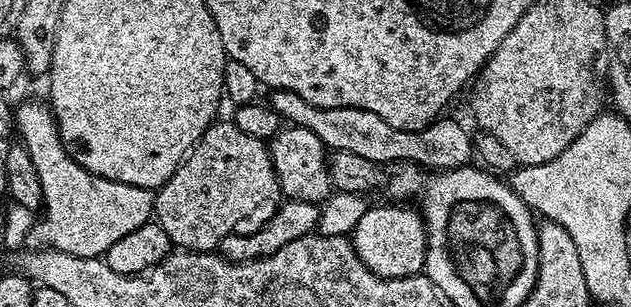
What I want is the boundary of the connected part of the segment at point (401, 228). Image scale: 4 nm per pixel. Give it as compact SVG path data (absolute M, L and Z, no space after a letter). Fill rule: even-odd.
M385 203L389 205L374 204L359 219L357 226L353 228L351 240L359 259L367 268L380 277L416 277L424 270L425 252L425 221L416 208L408 209L410 206L405 203Z

